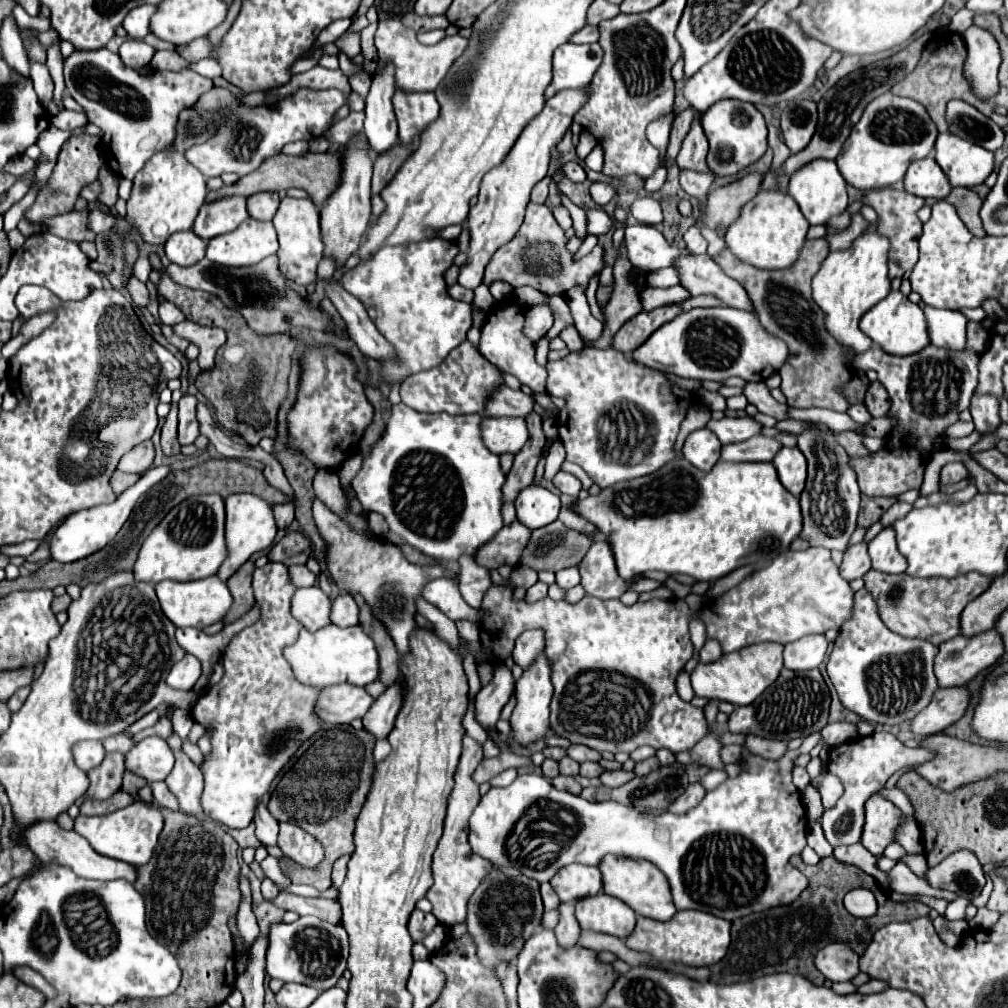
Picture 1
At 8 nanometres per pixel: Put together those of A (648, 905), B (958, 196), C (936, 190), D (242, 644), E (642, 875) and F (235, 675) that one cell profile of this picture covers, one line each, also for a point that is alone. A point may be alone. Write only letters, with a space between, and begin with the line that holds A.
A E
B
C
D F

